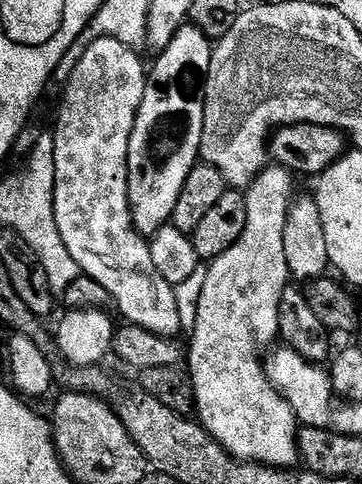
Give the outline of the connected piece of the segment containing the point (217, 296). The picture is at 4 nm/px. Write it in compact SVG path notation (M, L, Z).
M265 181L252 182L244 191L247 228L243 228L243 236L239 236L237 243L227 248L223 256L208 263L204 271L205 283L198 295L197 318L191 329L193 339L189 342L187 373L193 379L195 388L196 417L205 427L205 431L230 456L238 458L240 462L258 462L261 466L274 468L293 468L299 462L299 423L291 404L287 404L287 400L266 376L263 355L278 341L280 335L280 298L291 282L287 256L283 252L283 224L287 224L289 208L293 205L298 191L296 192L297 186L293 182Z

